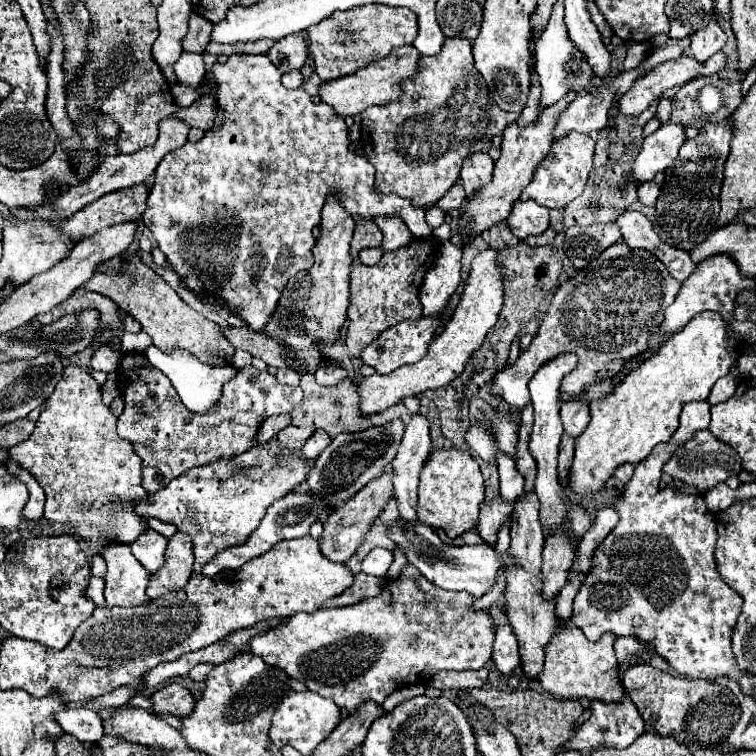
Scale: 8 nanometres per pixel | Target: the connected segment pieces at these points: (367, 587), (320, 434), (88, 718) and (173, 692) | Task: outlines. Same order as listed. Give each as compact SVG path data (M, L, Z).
M359 572L355 576L355 582L351 588L347 588L341 596L337 596L335 600L327 600L323 602L323 608L333 608L333 606L351 606L355 602L359 602L361 598L369 598L369 596L375 596L379 594L379 590L383 588L383 582L381 578L375 578L375 576L369 576L365 572Z
M315 430L311 438L307 438L305 446L303 446L303 454L305 458L317 458L321 454L321 450L331 442L329 434L325 430Z
M89 708L63 710L63 712L55 714L55 720L67 734L71 734L83 742L99 742L99 738L103 736L101 718Z
M169 684L155 694L149 696L151 700L151 714L157 714L157 718L165 718L165 714L173 714L175 718L187 718L195 708L195 696L191 690L187 690L183 684Z

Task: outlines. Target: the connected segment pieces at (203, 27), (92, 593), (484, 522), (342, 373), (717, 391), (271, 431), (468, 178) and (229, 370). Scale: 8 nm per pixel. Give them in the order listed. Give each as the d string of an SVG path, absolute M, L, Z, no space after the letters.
M191 12L189 16L189 32L183 38L183 51L199 53L203 52L203 46L209 44L209 34L211 34L211 22L205 20L203 16Z
M93 576L93 578L89 580L89 590L87 590L89 594L87 594L87 596L89 596L97 606L105 606L103 588L105 588L105 580L103 580L103 578L95 578L95 576Z
M497 496L489 504L481 506L477 530L479 530L479 536L487 544L495 544L497 542L497 532L499 532L503 520L511 516L511 510L513 510L513 502L503 502L501 496Z
M319 366L315 372L315 378L317 378L317 384L321 386L335 386L347 378L347 370L335 368L335 366L329 366L329 368Z
M733 370L733 372L731 372L731 374L727 374L725 378L721 378L721 380L713 386L713 390L711 390L711 394L709 394L707 402L709 402L711 406L715 406L717 402L727 400L727 398L735 392L735 388L737 388L737 380L739 380L737 370Z
M289 414L267 418L267 420L259 426L259 430L257 430L257 436L255 436L257 444L265 444L265 442L269 442L271 438L275 438L275 434L277 434L279 430L283 430L283 428L287 426L287 422L289 422Z
M471 154L467 162L463 162L461 180L467 192L467 198L473 198L473 194L483 188L487 182L491 182L493 176L493 160L489 154Z
M151 344L141 354L147 358L147 362L151 366L155 366L157 370L161 370L171 380L171 384L175 386L177 394L181 396L185 408L189 412L193 412L193 414L205 414L205 412L209 412L221 400L221 396L223 396L223 384L229 382L231 378L235 378L235 374L237 374L237 370L233 366L207 366L205 362L199 362L193 354L187 354L185 350L175 350L171 354L165 354L157 346Z

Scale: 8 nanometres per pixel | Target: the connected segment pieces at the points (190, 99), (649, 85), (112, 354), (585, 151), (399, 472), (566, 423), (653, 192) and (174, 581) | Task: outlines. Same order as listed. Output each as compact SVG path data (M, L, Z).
M205 82L205 86L201 90L191 90L191 88L185 88L181 84L175 84L175 90L171 88L171 92L173 92L173 98L177 105L180 107L189 107L199 96L209 94L209 88L207 88L207 82Z
M717 52L715 56L711 56L707 62L697 62L693 56L683 56L683 58L677 58L677 60L667 60L659 66L655 66L655 70L647 72L643 78L639 78L639 82L635 82L635 86L623 94L621 98L621 112L623 114L641 114L657 96L661 96L665 90L669 88L675 88L675 86L681 86L685 82L691 82L695 78L705 78L705 76L713 76L721 70L725 70L727 66L727 60L729 56L725 52Z
M101 346L91 358L91 368L93 370L103 370L103 372L117 372L123 356L125 356L123 352L117 352L109 346Z
M567 132L559 142L551 146L549 156L543 160L543 164L537 168L533 182L521 192L521 200L535 200L537 204L545 208L565 208L571 200L575 200L587 182L591 164L593 164L593 148L595 142L587 134L579 132Z
M413 414L405 428L399 454L391 462L395 470L395 498L399 516L407 522L417 522L417 482L423 462L431 452L429 420L423 414Z
M565 402L561 404L561 420L563 428L571 438L577 438L589 422L589 408L579 402Z
M659 172L651 182L643 182L641 186L637 186L637 194L639 194L639 200L645 204L645 206L655 206L655 200L659 196L659 188L663 184L663 178L665 174Z
M173 534L167 544L167 562L159 574L153 574L147 596L159 598L167 592L185 588L193 574L193 544L187 534Z

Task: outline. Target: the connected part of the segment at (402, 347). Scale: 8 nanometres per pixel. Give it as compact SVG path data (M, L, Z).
M437 316L437 318L421 318L421 320L407 320L407 322L399 322L395 326L391 326L389 330L383 330L369 346L365 346L361 350L361 360L363 364L371 366L377 370L377 374L389 374L405 364L415 364L419 362L425 352L427 352L427 346L433 338L433 332L443 324L443 318Z

